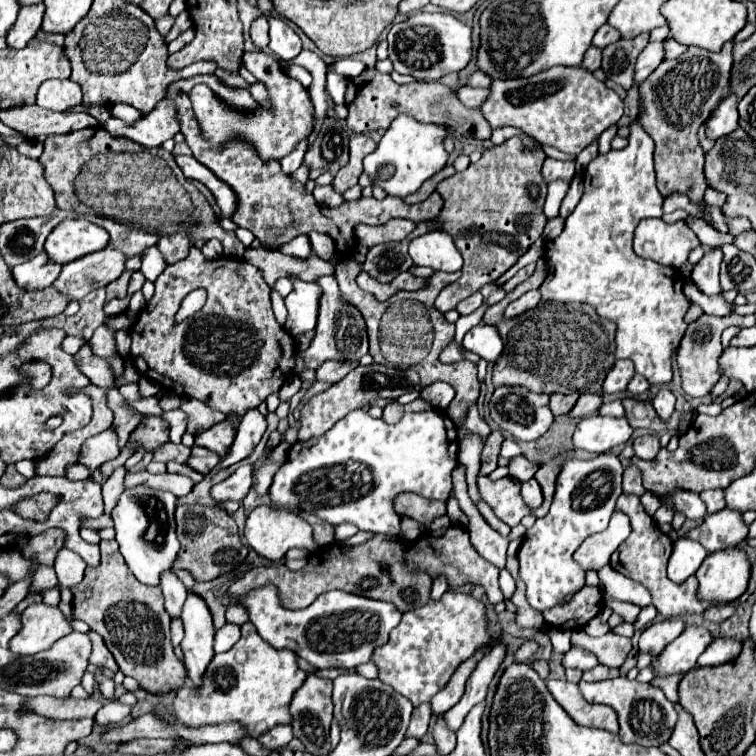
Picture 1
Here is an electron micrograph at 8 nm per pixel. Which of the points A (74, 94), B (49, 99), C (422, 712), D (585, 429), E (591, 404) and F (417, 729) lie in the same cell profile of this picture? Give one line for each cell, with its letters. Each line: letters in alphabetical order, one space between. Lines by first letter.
A B
C F
D
E

